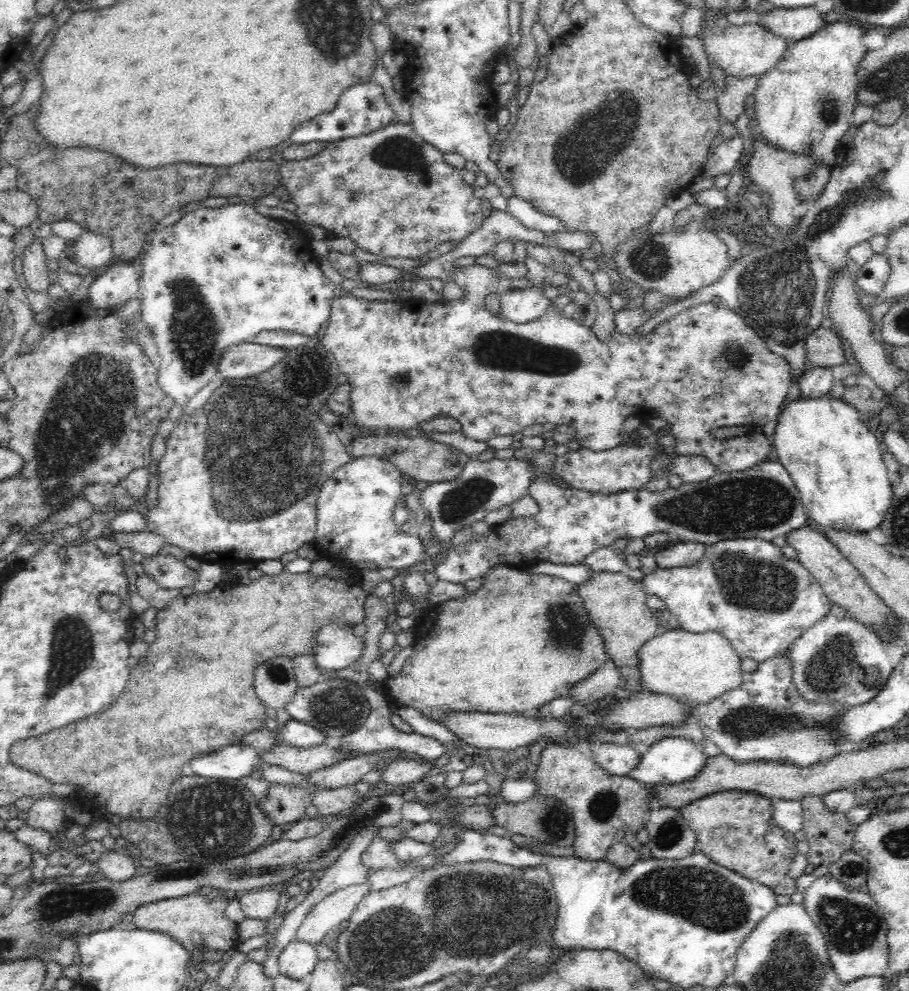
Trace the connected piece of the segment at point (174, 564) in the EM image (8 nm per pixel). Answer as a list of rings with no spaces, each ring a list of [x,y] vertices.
[[[158,553],[147,556],[144,557],[141,565],[146,575],[151,576],[160,587],[167,590],[193,588],[198,578],[198,569],[188,568],[182,561],[171,555]]]

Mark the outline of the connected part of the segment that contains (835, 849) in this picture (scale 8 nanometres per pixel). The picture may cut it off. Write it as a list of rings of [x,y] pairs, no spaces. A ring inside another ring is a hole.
[[[808,795],[801,801],[803,808],[803,832],[807,836],[809,852],[806,854],[807,860],[814,866],[830,866],[836,862],[844,852],[853,850],[853,840],[857,825],[852,824],[844,813],[832,812],[826,809],[823,797],[818,795]]]

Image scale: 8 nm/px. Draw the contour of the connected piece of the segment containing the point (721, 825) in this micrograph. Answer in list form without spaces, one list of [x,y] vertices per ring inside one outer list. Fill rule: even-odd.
[[[732,789],[706,795],[679,809],[697,836],[699,852],[719,866],[771,888],[788,876],[789,866],[799,852],[794,835],[776,825],[773,810],[773,800]]]

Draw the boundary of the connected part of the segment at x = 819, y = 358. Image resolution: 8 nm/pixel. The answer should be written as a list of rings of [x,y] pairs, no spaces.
[[[818,327],[806,337],[804,348],[812,367],[834,368],[846,364],[840,336],[833,328]]]

